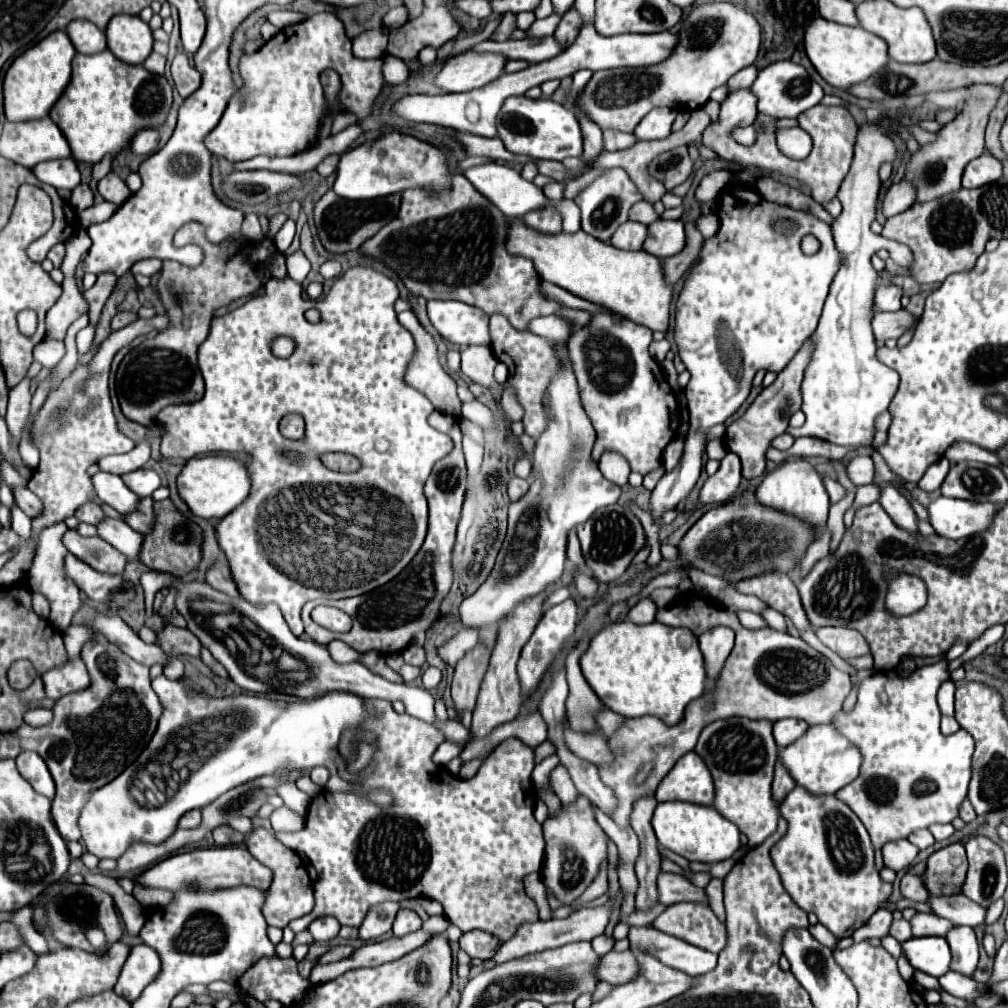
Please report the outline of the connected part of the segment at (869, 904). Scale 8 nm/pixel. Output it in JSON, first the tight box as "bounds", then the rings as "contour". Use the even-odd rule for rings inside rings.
{"bounds":[771,787,891,939],"contour":[[[795,787],[779,805],[789,829],[771,849],[771,859],[781,875],[783,887],[793,901],[807,913],[815,913],[837,939],[851,937],[891,895],[891,883],[881,881],[875,863],[869,833],[857,815],[835,795],[813,795]]]}

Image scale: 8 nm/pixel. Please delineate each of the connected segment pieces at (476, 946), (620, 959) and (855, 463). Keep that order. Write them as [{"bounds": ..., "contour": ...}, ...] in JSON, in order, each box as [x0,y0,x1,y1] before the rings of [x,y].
[{"bounds":[459,929,503,961],"contour":[[[475,929],[475,931],[463,933],[463,937],[459,939],[459,945],[461,945],[461,949],[465,949],[465,953],[469,957],[479,957],[485,961],[485,959],[491,959],[503,943],[499,941],[497,935]]]},{"bounds":[595,951,637,985],"contour":[[[609,951],[601,957],[595,975],[599,981],[607,981],[611,985],[623,985],[637,973],[637,965],[633,965],[633,955],[629,951]]]},{"bounds":[847,455,873,487],"contour":[[[859,455],[855,457],[849,465],[847,465],[847,477],[851,479],[851,483],[855,487],[859,485],[869,485],[873,481],[873,461],[867,455]]]}]

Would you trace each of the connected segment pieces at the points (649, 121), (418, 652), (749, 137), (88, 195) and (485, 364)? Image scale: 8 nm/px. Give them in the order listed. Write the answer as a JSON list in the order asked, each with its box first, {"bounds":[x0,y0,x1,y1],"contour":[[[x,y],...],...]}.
[{"bounds":[635,107,677,141],"contour":[[[669,107],[651,109],[635,129],[637,139],[653,141],[653,139],[667,137],[671,133],[671,123],[675,121],[675,117],[677,117],[675,109],[669,109]]]},{"bounds":[403,643,425,667],"contour":[[[411,643],[411,645],[409,645],[409,649],[407,649],[407,651],[403,651],[403,659],[405,659],[405,663],[409,663],[409,665],[421,667],[421,665],[423,665],[423,661],[425,661],[425,651],[423,651],[423,647],[419,647],[419,645]]]},{"bounds":[731,127,756,145],"contour":[[[737,127],[731,131],[731,137],[740,144],[752,145],[756,141],[756,133],[754,127]]]},{"bounds":[71,183,93,213],"contour":[[[81,183],[73,193],[71,193],[71,205],[75,207],[75,211],[77,213],[81,213],[83,209],[87,209],[87,207],[91,207],[93,205],[93,191],[91,191],[91,187],[89,185],[85,185],[85,183]]]},{"bounds":[461,345,501,403],"contour":[[[469,345],[461,349],[461,373],[473,383],[481,383],[493,389],[493,397],[499,403],[501,393],[497,393],[497,381],[493,379],[493,369],[497,365],[497,357],[487,345]]]}]

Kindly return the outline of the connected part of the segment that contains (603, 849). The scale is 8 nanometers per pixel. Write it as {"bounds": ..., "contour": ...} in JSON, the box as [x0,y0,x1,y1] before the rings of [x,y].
{"bounds":[541,795,607,905],"contour":[[[579,795],[577,805],[569,805],[569,809],[563,807],[557,817],[549,817],[543,823],[543,835],[547,843],[545,863],[541,869],[543,883],[561,905],[571,905],[583,895],[597,875],[601,861],[607,857],[607,835],[597,825],[589,799],[583,795]]]}

